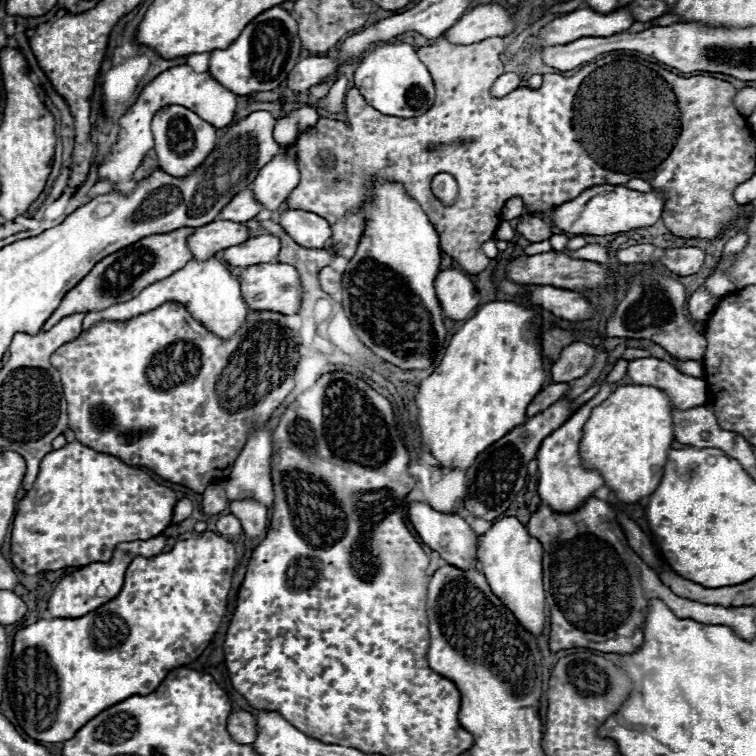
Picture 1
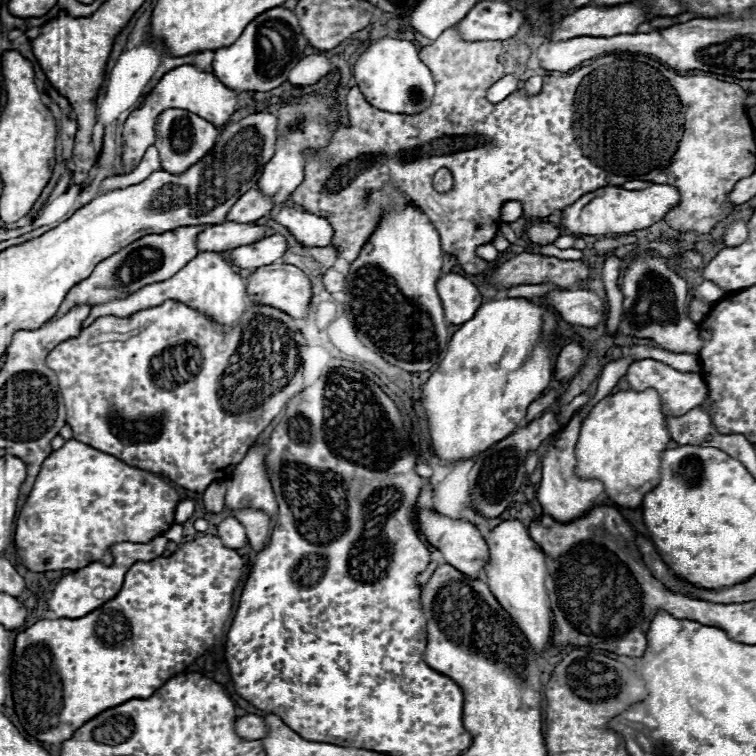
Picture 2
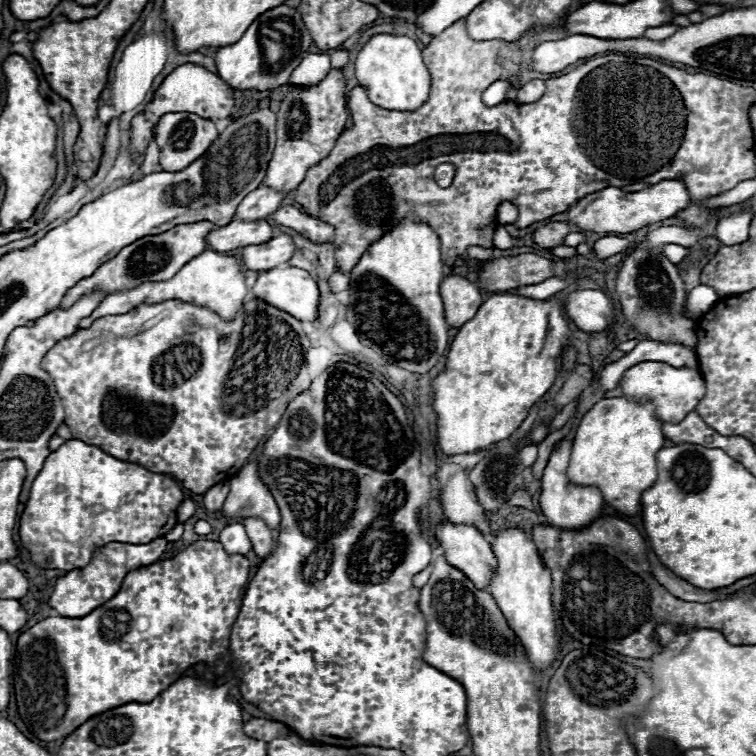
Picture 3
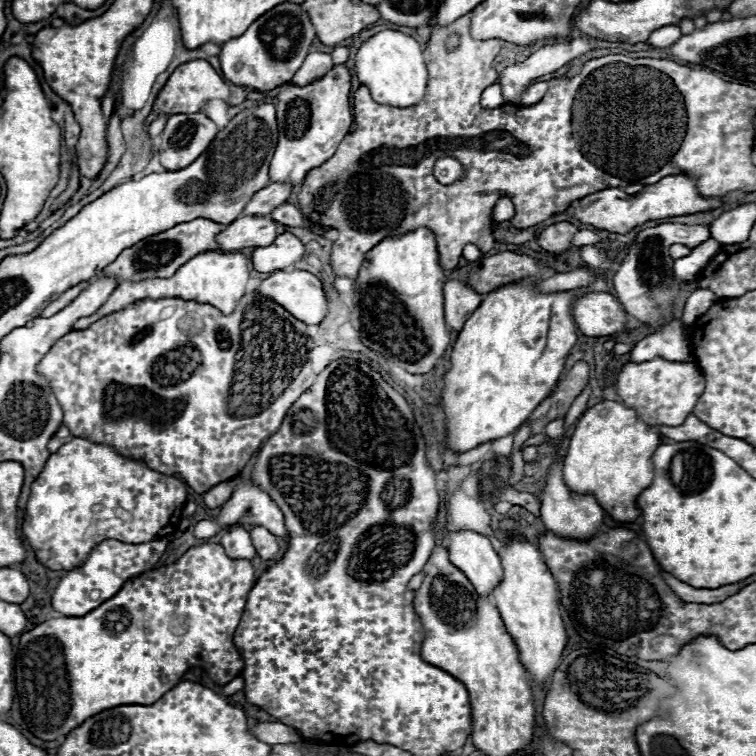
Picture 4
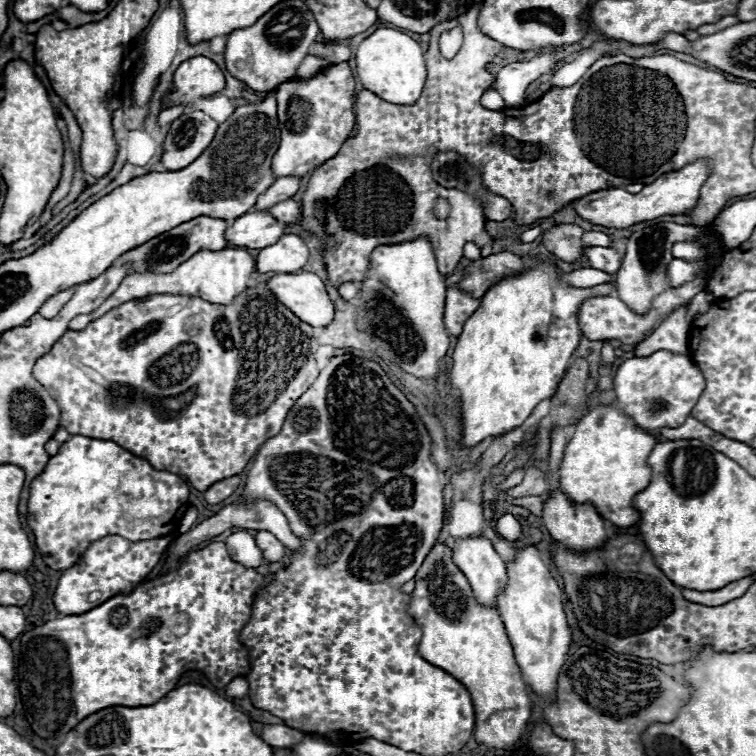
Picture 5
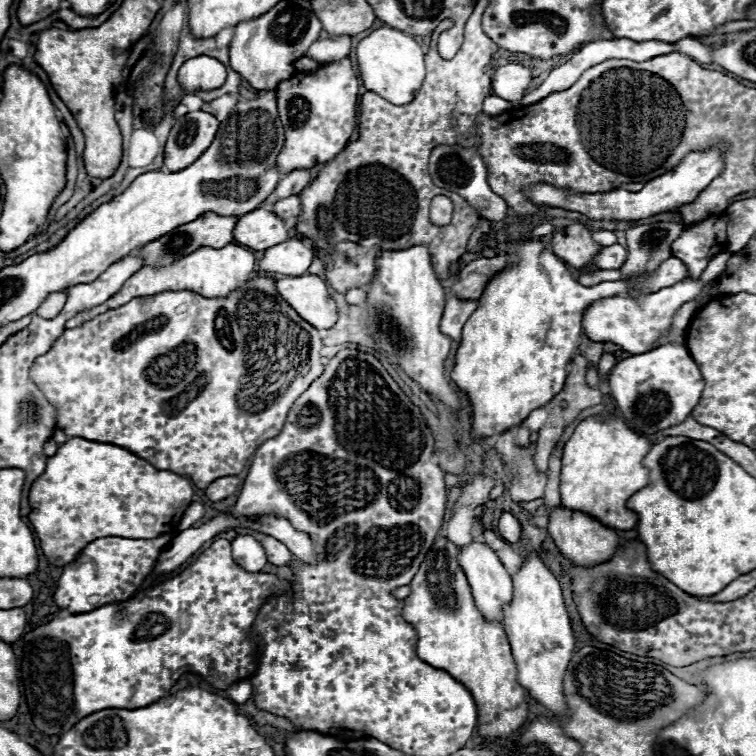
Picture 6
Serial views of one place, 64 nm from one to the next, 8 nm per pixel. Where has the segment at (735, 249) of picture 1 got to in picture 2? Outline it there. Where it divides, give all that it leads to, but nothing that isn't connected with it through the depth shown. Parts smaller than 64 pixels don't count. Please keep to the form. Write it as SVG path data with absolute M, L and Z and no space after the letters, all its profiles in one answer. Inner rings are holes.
M738 220L738 222L730 224L730 226L724 230L724 244L726 244L728 248L736 248L736 246L740 246L740 244L746 240L746 234L748 234L746 224L744 224L742 220Z

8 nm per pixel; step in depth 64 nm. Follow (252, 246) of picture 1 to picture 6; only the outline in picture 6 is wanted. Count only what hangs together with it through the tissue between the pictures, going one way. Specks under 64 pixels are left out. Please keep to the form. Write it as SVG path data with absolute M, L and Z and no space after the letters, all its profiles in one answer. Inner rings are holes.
M288 238L282 244L264 250L264 256L260 258L260 270L282 276L300 276L308 272L312 258L314 252L302 238Z

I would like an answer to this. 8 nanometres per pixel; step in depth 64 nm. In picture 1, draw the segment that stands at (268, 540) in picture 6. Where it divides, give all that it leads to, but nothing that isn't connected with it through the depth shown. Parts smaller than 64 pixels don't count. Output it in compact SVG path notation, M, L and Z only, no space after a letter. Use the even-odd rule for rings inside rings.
M234 500L230 502L230 512L240 520L244 532L260 540L266 536L266 524L268 524L268 510L264 504L256 500Z

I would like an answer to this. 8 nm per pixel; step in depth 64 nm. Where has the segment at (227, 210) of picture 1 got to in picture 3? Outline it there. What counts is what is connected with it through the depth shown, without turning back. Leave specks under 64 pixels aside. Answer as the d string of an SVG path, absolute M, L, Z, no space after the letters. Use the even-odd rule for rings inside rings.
M260 186L256 190L252 190L248 196L244 196L244 200L238 204L234 218L236 220L262 220L266 216L270 216L272 212L276 212L276 208L282 202L282 194L268 188L268 186Z

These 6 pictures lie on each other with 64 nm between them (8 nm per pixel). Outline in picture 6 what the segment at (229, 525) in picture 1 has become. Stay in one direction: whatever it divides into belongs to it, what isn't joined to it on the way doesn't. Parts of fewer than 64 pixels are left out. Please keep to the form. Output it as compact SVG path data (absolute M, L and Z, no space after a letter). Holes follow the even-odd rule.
M238 534L232 542L232 556L234 560L248 572L260 572L260 568L266 564L266 554L260 542L254 536Z

